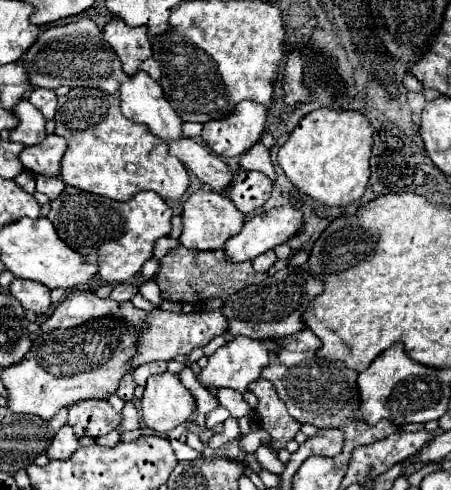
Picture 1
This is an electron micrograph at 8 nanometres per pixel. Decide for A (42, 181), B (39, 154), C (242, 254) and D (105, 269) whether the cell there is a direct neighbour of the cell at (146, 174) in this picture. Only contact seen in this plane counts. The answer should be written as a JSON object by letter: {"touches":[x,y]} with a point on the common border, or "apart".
{"A":{"touches":[63,179]},"B":{"touches":[64,152]},"C":"apart","D":{"touches":[118,200]}}

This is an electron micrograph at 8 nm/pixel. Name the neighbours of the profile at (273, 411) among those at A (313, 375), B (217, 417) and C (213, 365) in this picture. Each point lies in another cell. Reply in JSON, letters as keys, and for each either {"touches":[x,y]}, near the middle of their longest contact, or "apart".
{"A":{"touches":[281,399]},"B":"apart","C":{"touches":[251,382]}}

